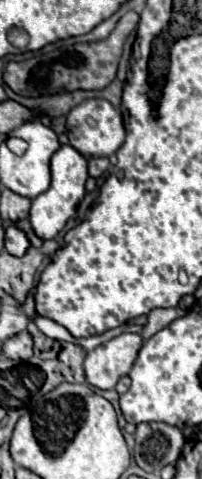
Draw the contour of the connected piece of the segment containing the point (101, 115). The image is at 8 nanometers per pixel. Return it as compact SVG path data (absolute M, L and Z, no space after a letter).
M86 99L80 105L76 105L70 113L68 113L68 139L70 145L74 149L78 149L80 153L84 153L86 157L110 157L118 151L118 147L124 143L124 123L122 123L122 115L112 107L110 101L106 99Z

